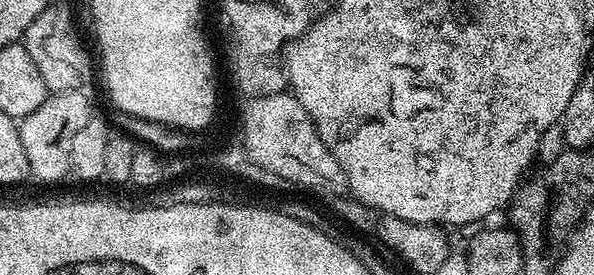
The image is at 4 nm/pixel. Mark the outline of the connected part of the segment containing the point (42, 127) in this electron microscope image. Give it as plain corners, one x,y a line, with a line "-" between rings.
86,92
78,93
52,93
37,107
37,111
32,111
30,115
25,115
19,121
21,131
21,144
25,147
25,159
29,159
31,177
39,181
59,181
63,176
71,173
69,163
69,151
73,144
73,139
85,123
93,115
93,109
87,102

